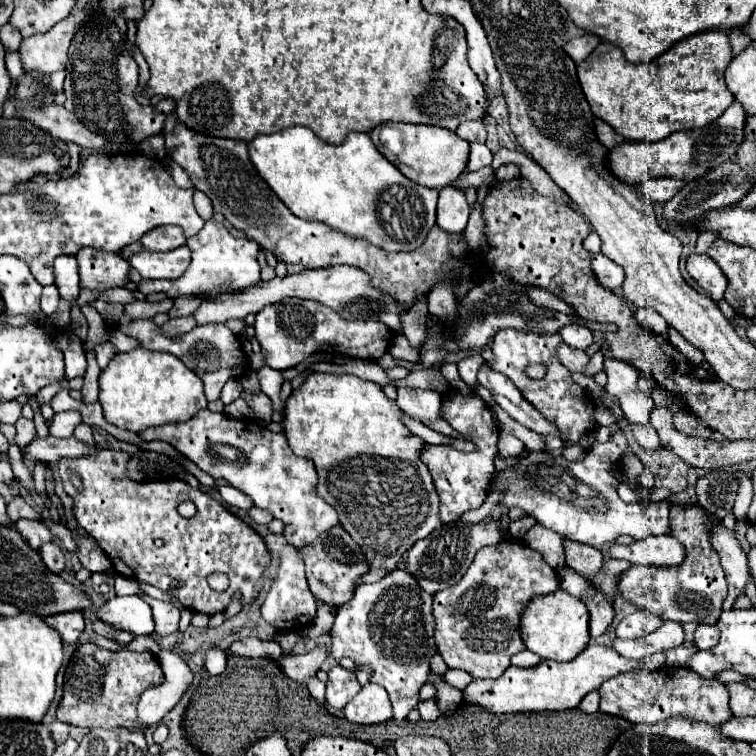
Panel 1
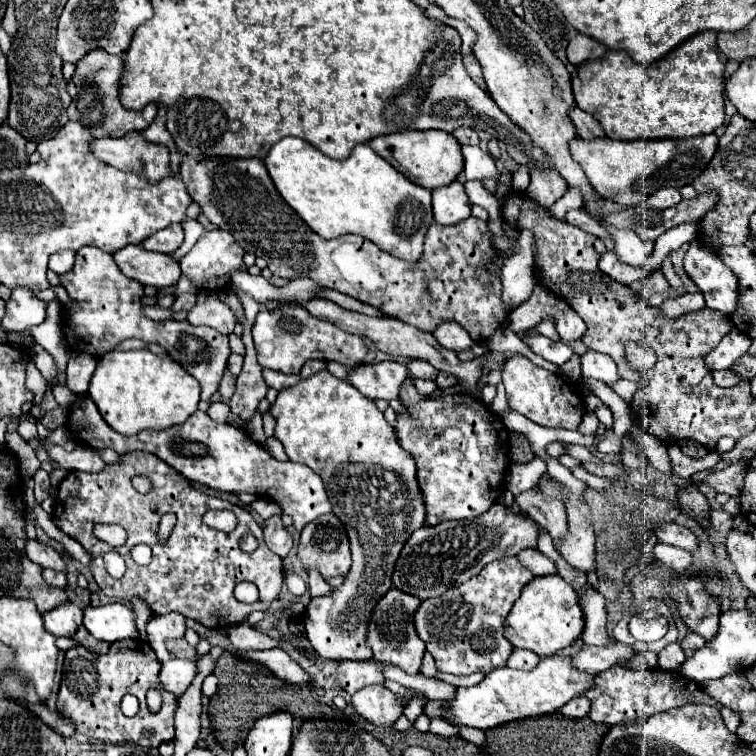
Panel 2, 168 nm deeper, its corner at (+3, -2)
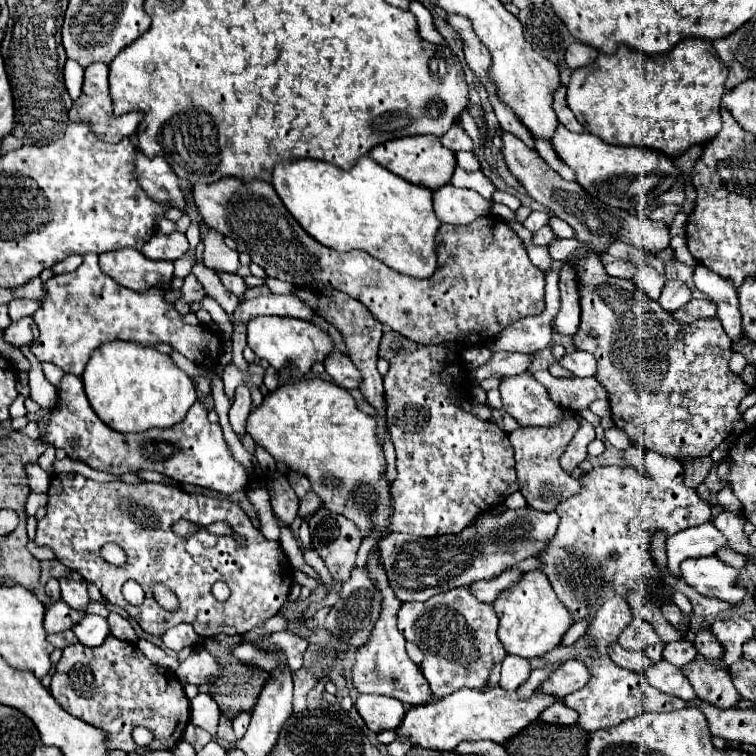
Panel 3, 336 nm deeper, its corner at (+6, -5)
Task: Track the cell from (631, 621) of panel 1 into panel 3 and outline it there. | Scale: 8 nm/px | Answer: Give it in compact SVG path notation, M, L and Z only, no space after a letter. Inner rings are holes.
M634 617L634 621L622 631L618 643L620 643L624 649L638 651L638 649L644 649L644 647L646 647L648 635L650 635L650 625L648 625L646 621L642 621L640 617Z

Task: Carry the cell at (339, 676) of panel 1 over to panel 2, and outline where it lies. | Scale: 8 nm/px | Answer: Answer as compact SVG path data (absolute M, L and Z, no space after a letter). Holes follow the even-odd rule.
M345 660L345 662L339 662L337 678L339 678L341 688L347 694L355 694L357 690L361 690L363 686L369 686L369 684L379 684L379 682L383 684L383 680L385 680L377 660L369 660L369 662Z

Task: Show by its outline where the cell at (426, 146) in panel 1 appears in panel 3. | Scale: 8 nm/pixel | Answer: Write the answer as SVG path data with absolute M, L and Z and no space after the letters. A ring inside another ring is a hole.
M418 135L418 137L402 137L402 139L394 139L388 143L382 143L378 147L374 147L368 153L378 165L386 167L388 171L392 171L394 175L414 183L414 185L422 185L428 187L432 191L436 191L438 187L446 185L456 169L456 157L450 149L442 147L438 137L432 135Z

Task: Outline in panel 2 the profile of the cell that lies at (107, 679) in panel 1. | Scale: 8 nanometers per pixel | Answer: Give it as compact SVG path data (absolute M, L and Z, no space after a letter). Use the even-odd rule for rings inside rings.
M141 638L135 640L119 640L113 642L107 654L89 652L83 646L69 648L65 654L63 680L57 694L57 712L75 724L75 730L101 740L101 742L135 742L139 746L157 748L163 742L173 740L173 714L177 708L177 700L161 690L163 704L159 712L151 712L145 700L145 694L151 688L159 688L159 660L149 644ZM125 694L135 694L139 698L139 712L133 718L123 716L119 702Z

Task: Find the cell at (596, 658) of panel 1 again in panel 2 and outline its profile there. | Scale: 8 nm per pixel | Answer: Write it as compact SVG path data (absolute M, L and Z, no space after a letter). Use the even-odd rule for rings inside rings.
M547 656L541 658L539 664L525 672L525 670L513 670L513 668L499 668L495 672L489 672L481 684L471 688L457 688L457 696L451 704L451 712L445 714L441 710L439 702L427 702L425 714L429 718L441 716L449 718L455 724L471 726L471 728L493 728L503 722L511 722L517 718L529 718L529 716L541 716L557 712L563 704L567 704L571 698L581 696L581 692L587 692L593 688L595 674L589 674L585 670L577 670L573 666L571 656Z

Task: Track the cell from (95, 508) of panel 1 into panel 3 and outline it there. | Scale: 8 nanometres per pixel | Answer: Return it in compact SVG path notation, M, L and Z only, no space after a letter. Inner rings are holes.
M58 473L52 475L50 489L48 489L48 505L46 505L46 515L38 521L38 533L36 533L36 545L40 547L50 547L56 553L56 559L64 563L68 569L78 571L84 581L94 583L100 593L112 603L122 607L128 617L136 619L142 631L150 635L162 635L166 629L178 625L178 623L190 623L194 631L200 637L216 637L220 633L224 635L246 635L250 629L264 625L270 617L274 617L280 607L286 603L290 587L292 587L292 567L288 557L284 555L282 547L278 541L266 539L260 529L256 529L248 515L240 509L238 503L230 499L220 499L220 497L206 497L206 495L196 495L196 493L186 493L182 489L176 489L172 485L160 485L160 483L140 483L140 485L128 485L122 481L114 483L96 483L86 477L70 475L70 473ZM180 519L192 521L198 531L190 537L180 537L172 533L172 525ZM214 521L228 521L234 529L234 535L224 535L216 537L206 531L206 527ZM236 537L242 537L244 543L240 543ZM104 543L118 543L126 555L128 563L124 567L114 567L106 563L100 557L100 549ZM126 581L136 581L142 585L146 601L140 607L130 605L122 597L122 585ZM216 581L224 581L230 587L230 597L220 603L212 597L212 585ZM152 583L164 583L170 587L178 601L180 609L176 613L164 611L150 593Z

